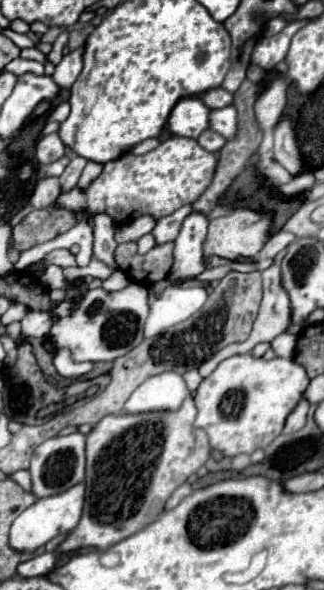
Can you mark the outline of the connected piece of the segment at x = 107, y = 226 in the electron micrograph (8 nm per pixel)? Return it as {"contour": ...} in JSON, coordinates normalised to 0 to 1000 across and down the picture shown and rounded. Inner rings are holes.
{"contour":[[[327,363],[290,366],[290,434],[327,451],[346,451],[346,458],[364,458],[352,441],[352,424],[364,417],[352,407],[352,393],[358,380],[340,366]]]}

